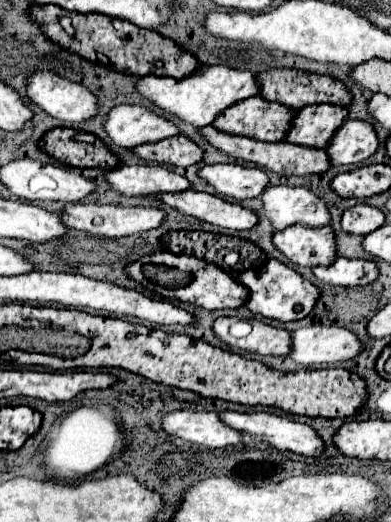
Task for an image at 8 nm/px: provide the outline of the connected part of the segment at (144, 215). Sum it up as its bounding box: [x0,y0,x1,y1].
[62,203,164,237]

